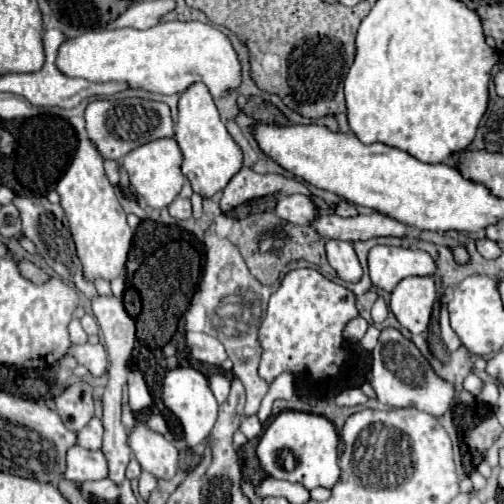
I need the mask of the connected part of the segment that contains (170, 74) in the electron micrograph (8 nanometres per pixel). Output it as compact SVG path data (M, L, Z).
M160 22L148 30L96 29L70 36L58 48L56 66L72 78L80 76L96 84L126 82L132 90L156 94L184 92L190 84L202 82L212 96L224 96L240 84L240 62L230 40L204 22Z

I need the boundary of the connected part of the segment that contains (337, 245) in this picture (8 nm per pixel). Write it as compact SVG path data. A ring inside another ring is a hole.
M328 240L326 242L326 252L328 252L330 266L338 272L338 276L344 282L356 284L362 278L362 266L360 266L358 256L356 256L356 252L352 248L352 242Z

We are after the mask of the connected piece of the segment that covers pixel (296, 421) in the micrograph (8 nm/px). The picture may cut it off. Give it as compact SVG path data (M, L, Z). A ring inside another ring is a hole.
M286 410L278 414L272 424L264 430L260 444L258 444L258 460L266 474L272 478L282 478L288 482L300 482L308 490L322 486L332 488L340 478L340 466L338 466L338 432L334 424L318 414L306 414L306 412L294 412ZM284 450L290 450L296 458L294 470L284 470L278 460Z

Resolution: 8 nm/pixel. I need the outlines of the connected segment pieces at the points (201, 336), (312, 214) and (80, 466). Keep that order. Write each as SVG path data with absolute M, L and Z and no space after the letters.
M186 332L186 344L190 348L190 354L204 364L220 366L226 360L226 350L214 336L208 336L204 332Z
M302 194L280 196L276 204L276 216L292 224L308 226L316 218L316 206L308 196L302 196Z
M74 446L68 450L68 468L64 478L66 480L102 480L108 478L108 462L106 456L96 450L86 450L82 446Z

